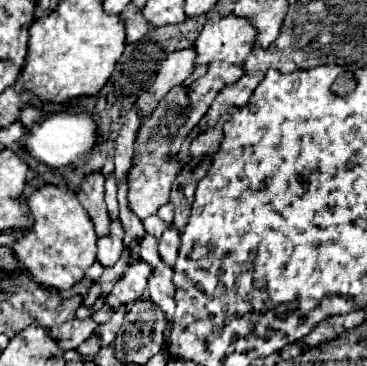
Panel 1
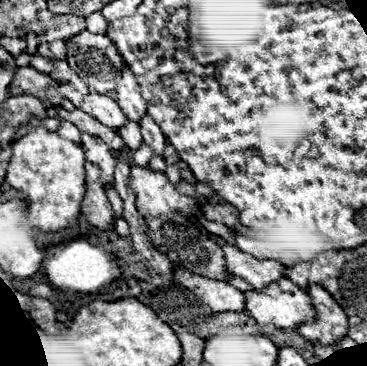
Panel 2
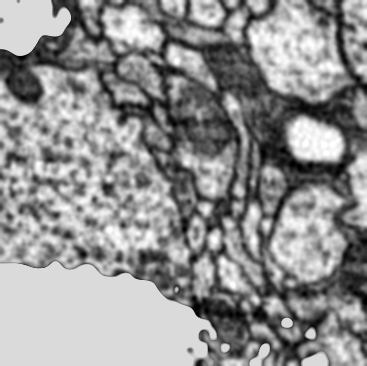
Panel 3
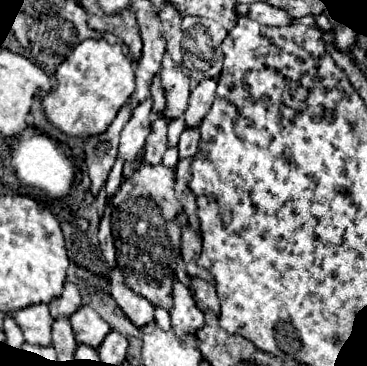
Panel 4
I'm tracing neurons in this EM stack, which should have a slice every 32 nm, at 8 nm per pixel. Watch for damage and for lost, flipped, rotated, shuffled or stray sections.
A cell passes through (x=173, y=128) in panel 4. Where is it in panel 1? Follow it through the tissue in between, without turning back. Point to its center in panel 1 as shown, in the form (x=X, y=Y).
(x=148, y=249)

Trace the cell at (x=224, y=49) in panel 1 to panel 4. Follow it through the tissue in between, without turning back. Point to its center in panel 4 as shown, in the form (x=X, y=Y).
(x=172, y=362)

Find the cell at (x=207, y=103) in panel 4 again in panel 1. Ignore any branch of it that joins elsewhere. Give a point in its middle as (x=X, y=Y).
(x=161, y=290)

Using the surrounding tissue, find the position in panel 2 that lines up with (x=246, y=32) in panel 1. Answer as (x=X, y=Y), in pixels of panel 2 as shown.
(x=296, y=302)

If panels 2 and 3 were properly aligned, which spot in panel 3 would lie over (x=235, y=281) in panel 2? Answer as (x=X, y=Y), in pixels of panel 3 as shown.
(x=170, y=73)

